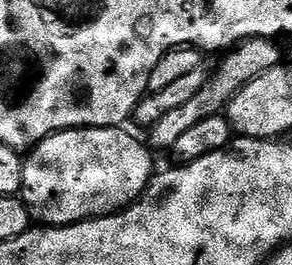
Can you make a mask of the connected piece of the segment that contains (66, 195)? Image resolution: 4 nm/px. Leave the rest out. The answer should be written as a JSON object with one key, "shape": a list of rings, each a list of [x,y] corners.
{"shape":[[[125,127],[64,129],[61,133],[44,137],[38,145],[34,145],[25,157],[23,187],[19,194],[29,208],[30,218],[45,227],[60,227],[87,221],[91,217],[110,217],[112,213],[120,213],[134,205],[145,194],[145,189],[155,176],[152,157],[154,154],[142,138],[141,142],[127,130]]]}

